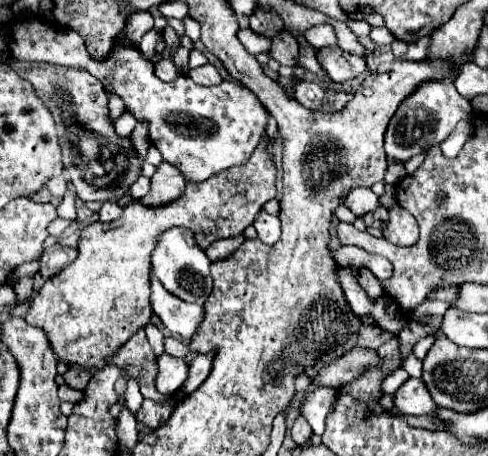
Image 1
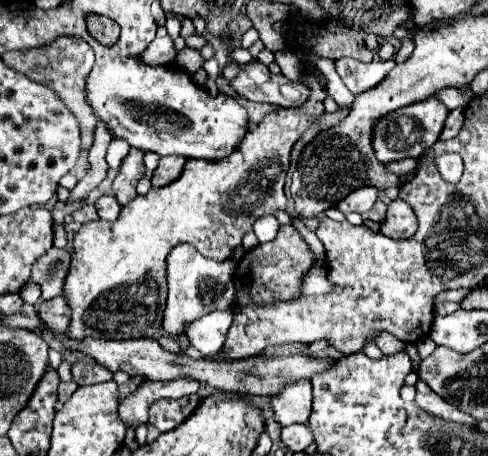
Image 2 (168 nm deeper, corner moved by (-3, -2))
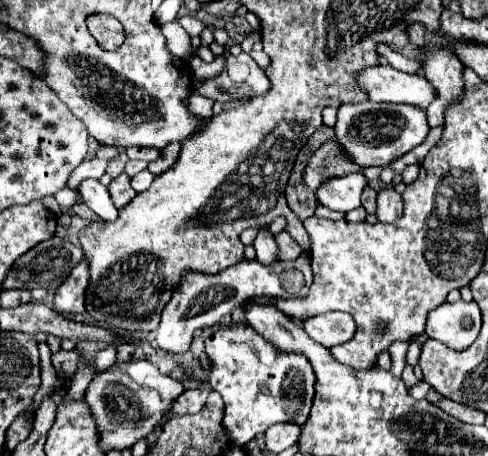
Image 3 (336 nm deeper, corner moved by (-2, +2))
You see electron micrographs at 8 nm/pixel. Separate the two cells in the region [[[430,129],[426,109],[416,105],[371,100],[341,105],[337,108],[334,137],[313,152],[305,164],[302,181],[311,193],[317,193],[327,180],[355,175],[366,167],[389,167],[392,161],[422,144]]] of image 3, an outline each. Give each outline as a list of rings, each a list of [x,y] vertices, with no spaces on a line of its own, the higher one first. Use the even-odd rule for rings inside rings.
[[[365,100],[337,108],[334,138],[359,166],[389,167],[394,160],[422,144],[430,132],[426,109],[412,104],[377,103]]]
[[[333,137],[313,152],[305,164],[302,181],[311,193],[317,193],[327,180],[363,172],[363,167],[352,160],[349,152]]]

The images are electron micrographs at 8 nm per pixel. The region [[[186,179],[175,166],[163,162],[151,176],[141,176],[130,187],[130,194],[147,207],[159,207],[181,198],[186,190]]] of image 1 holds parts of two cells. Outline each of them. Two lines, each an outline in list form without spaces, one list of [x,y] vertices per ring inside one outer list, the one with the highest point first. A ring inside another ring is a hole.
[[[163,162],[151,176],[149,194],[145,194],[138,202],[147,207],[165,206],[184,195],[186,183],[186,179],[175,166]]]
[[[141,176],[130,187],[130,194],[135,199],[134,202],[140,201],[145,194],[149,194],[151,187],[151,177]]]

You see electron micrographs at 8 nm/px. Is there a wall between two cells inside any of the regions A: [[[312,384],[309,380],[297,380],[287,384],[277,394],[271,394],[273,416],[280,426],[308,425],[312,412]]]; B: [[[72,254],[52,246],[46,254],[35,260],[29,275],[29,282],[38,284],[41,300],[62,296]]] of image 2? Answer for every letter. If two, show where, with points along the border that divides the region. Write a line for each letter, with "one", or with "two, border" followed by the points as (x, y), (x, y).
A: one
B: one

